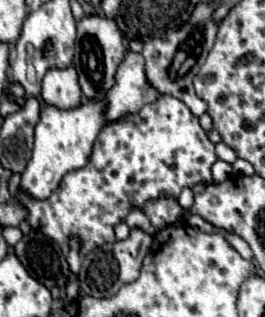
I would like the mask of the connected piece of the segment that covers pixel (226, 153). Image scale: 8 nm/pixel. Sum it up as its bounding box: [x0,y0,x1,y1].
[215,143,237,163]

